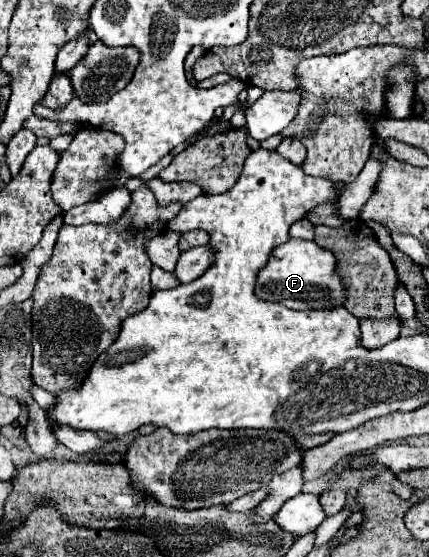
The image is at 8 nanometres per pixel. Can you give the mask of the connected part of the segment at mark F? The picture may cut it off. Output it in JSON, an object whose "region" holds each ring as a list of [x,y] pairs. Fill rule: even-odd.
{"region":[[[289,239],[287,243],[275,247],[269,261],[257,275],[255,295],[263,301],[281,303],[289,309],[329,309],[343,305],[343,285],[335,271],[335,255],[321,249],[315,241]]]}

